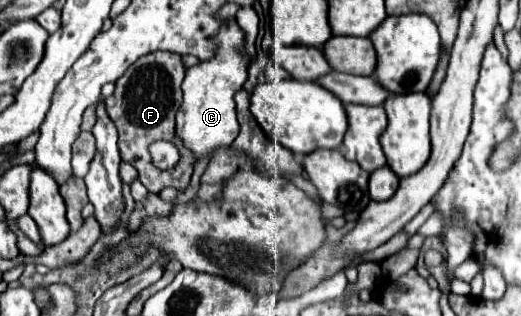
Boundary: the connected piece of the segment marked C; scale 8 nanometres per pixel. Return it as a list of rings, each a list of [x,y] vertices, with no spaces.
[[[222,21],[214,43],[218,51],[214,51],[208,61],[200,61],[186,71],[182,83],[184,101],[176,117],[176,133],[182,137],[184,145],[196,153],[196,157],[212,155],[214,147],[230,145],[236,139],[238,119],[234,93],[248,77],[248,55],[244,53],[246,33],[240,29],[240,25],[236,21]]]

